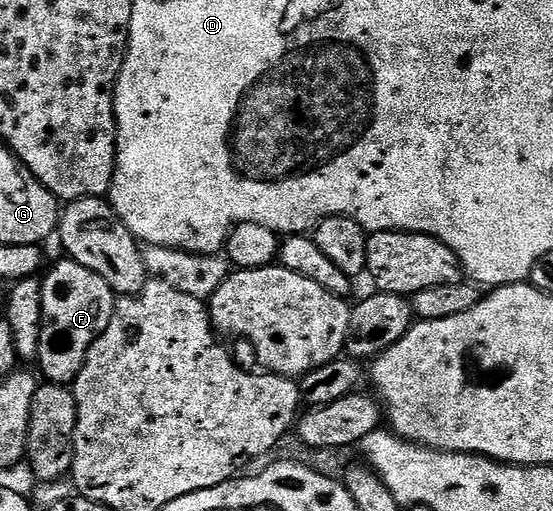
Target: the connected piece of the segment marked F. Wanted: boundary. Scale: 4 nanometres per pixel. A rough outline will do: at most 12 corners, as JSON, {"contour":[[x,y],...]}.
{"contour":[[73,259],[42,279],[37,364],[70,385],[117,295]]}

